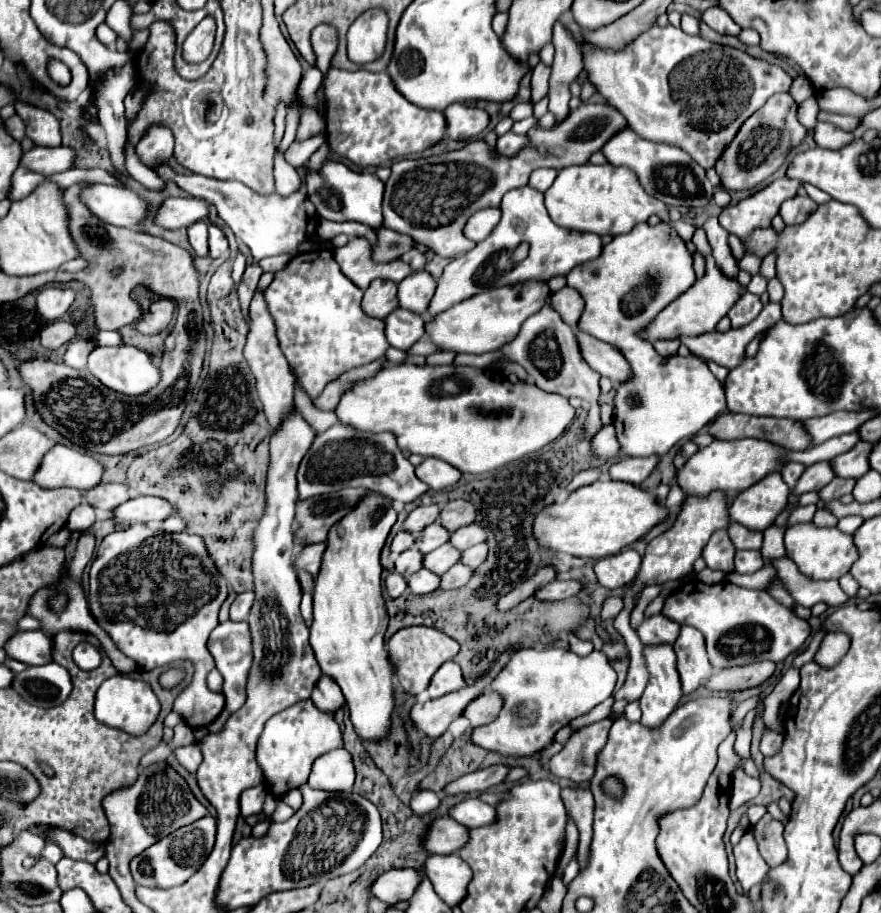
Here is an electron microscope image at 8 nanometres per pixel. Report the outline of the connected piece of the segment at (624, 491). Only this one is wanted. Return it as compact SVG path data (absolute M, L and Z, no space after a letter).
M604 479L572 491L564 503L544 507L534 519L532 535L542 549L582 559L602 559L628 547L666 517L668 509L664 509L650 493L630 483Z

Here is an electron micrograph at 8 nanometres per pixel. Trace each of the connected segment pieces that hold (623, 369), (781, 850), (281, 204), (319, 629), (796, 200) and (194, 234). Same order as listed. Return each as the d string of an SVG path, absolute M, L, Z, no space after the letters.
M576 333L580 351L586 359L586 363L598 371L602 377L608 377L614 385L622 385L632 379L632 369L630 363L624 361L624 355L620 353L618 347L612 347L600 339L594 339L586 333Z
M766 813L756 825L752 825L752 829L754 829L758 851L760 851L762 859L770 867L784 863L786 861L786 843L782 839L782 831L784 831L782 821L776 821Z
M168 165L158 167L156 173L164 179L174 179L190 195L212 203L216 207L218 215L228 223L228 227L232 229L236 239L244 241L250 247L256 261L260 261L264 257L292 253L299 246L297 243L309 239L315 232L316 209L314 206L310 207L306 193L296 191L288 197L282 197L278 193L262 197L262 195L254 193L250 187L246 187L244 183L218 181L218 179L202 177L202 175L176 175L176 173L172 173L172 169Z
M368 491L368 495L328 531L326 551L314 587L310 645L322 673L334 677L340 685L358 735L370 741L388 735L394 707L394 667L384 647L388 613L380 585L380 551L394 523L396 511L392 501L380 495L380 491Z
M796 195L782 203L780 215L786 225L796 225L796 223L804 223L812 215L812 211L816 211L816 207L818 203L814 203L810 197Z
M196 221L188 227L188 239L190 239L190 245L196 253L196 257L206 257L208 255L208 229L206 229L206 223L202 221Z

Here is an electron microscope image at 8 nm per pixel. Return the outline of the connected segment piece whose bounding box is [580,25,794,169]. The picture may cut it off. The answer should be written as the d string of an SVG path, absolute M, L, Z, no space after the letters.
M672 25L650 27L618 53L592 49L588 45L580 49L588 81L592 81L598 87L598 93L626 117L632 131L648 141L680 147L704 169L714 167L716 159L722 155L724 147L728 147L728 141L736 137L736 131L748 115L758 111L774 93L788 93L794 81L782 67L756 59L744 51L732 47L700 47L700 37L690 37Z

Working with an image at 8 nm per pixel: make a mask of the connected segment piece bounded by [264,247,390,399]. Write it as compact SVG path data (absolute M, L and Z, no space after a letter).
M326 247L292 257L292 261L284 269L274 273L274 281L264 291L268 311L276 323L276 337L280 341L280 347L290 367L296 371L298 383L304 387L310 399L316 399L326 383L334 381L344 371L384 357L384 351L390 347L384 337L384 321L369 317L360 309L362 295L364 293L340 271L338 263L332 257L332 251Z

